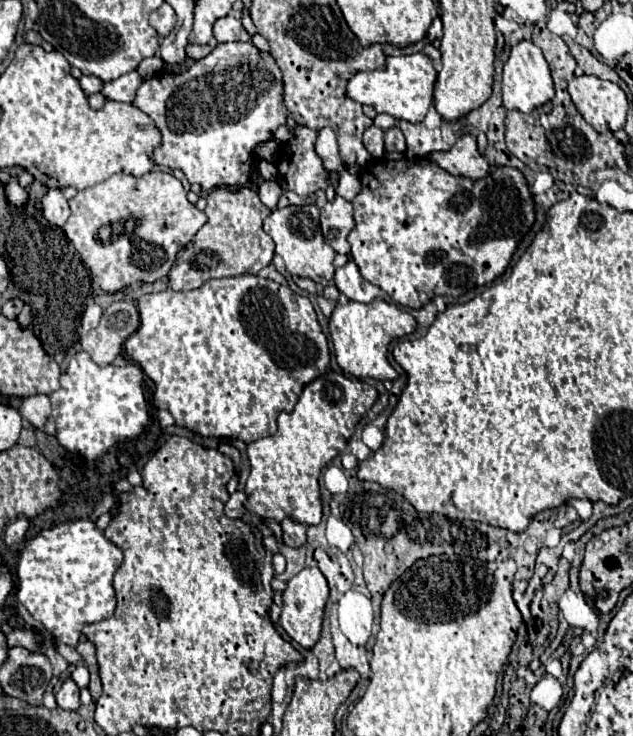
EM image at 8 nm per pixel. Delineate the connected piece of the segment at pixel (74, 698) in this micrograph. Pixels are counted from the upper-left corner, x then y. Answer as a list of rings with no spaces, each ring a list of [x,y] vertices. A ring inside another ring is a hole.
[[[67,679],[63,685],[61,685],[61,689],[55,693],[55,699],[57,699],[57,705],[61,707],[61,709],[69,709],[69,711],[75,711],[81,703],[79,703],[79,687],[71,681],[71,679]]]

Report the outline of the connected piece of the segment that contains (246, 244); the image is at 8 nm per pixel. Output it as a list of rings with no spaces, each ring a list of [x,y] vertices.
[[[249,187],[241,189],[215,189],[207,195],[205,215],[209,221],[199,229],[195,239],[177,255],[177,261],[169,273],[169,287],[175,291],[197,289],[209,279],[231,275],[257,275],[261,267],[267,267],[273,259],[273,239],[263,230],[265,217],[271,213],[259,201],[257,191]]]

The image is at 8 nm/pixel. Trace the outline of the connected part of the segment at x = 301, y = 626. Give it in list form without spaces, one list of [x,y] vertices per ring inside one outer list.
[[[317,567],[303,569],[297,573],[289,583],[287,589],[283,591],[283,611],[281,611],[281,627],[285,633],[297,641],[303,649],[311,649],[321,635],[321,621],[323,621],[323,609],[329,597],[329,587],[323,577],[323,573]]]

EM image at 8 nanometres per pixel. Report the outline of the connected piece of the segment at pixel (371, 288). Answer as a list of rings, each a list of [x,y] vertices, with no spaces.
[[[347,261],[347,265],[339,267],[335,271],[335,285],[337,289],[351,301],[359,301],[359,303],[369,303],[375,297],[379,297],[381,289],[369,281],[365,281],[357,269],[357,265],[353,261]]]

